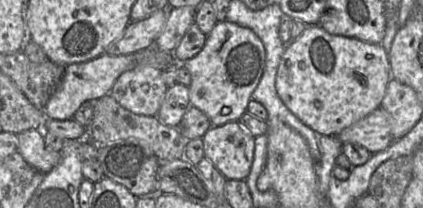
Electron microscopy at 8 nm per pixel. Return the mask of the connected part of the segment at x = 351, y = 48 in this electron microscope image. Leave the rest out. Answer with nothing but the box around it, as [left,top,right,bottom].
[276,24,392,136]

